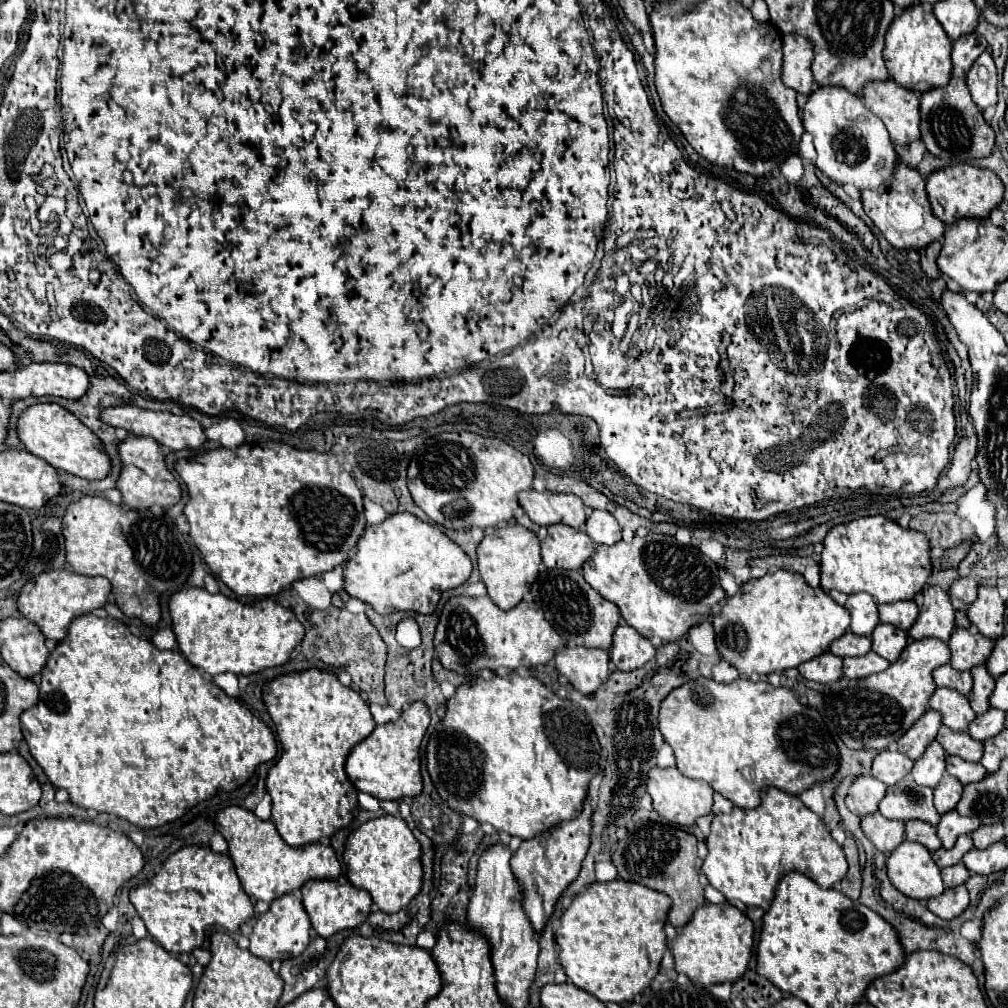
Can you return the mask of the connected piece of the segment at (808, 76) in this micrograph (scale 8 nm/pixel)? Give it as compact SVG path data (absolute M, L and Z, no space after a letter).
M786 35L782 83L786 83L786 87L794 89L796 93L808 97L814 91L814 77L810 71L812 61L814 61L812 43L800 35Z

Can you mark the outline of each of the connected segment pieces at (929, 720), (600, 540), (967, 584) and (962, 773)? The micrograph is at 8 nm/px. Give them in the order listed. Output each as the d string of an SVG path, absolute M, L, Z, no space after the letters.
M930 709L926 715L922 715L900 739L898 739L898 751L910 757L912 761L920 759L924 755L926 747L936 739L938 729L942 727L942 715L938 711Z
M598 509L592 511L592 515L586 521L586 533L598 545L614 545L622 541L622 527L608 511L598 511Z
M974 577L958 579L948 591L954 609L968 609L970 603L974 603L974 599L978 597L978 587L980 587L980 581Z
M952 755L946 757L946 771L950 775L954 775L962 785L982 781L988 775L988 771L982 767L982 763L970 763L970 761L952 757Z

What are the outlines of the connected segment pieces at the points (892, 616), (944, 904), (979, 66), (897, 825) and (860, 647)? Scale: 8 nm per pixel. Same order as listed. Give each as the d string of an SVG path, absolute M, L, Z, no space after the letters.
M898 601L898 603L890 603L890 605L878 605L880 611L880 621L882 623L890 623L898 629L908 631L914 623L914 619L918 619L918 605L914 601Z
M960 885L960 887L946 889L946 891L944 891L942 895L938 895L938 897L928 899L928 909L930 909L934 915L938 915L938 917L950 921L950 919L956 919L958 915L962 915L962 911L968 907L968 903L970 903L968 891L966 891L964 885Z
M982 53L972 69L966 75L966 85L970 89L972 101L984 111L992 105L996 105L996 85L998 85L998 73L994 59L990 53Z
M872 813L862 817L862 831L874 843L878 851L890 855L906 837L904 837L904 823L890 821L880 813Z
M844 633L840 639L836 639L830 645L830 653L838 657L862 657L868 651L872 651L872 639L870 637L858 637L854 633Z

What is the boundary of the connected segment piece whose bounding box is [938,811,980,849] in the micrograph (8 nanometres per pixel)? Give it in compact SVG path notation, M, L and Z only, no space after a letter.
M948 811L942 815L942 819L938 823L938 837L942 839L942 845L950 849L950 847L954 847L954 843L960 835L970 835L978 827L980 827L978 819L962 817L962 815L958 815L958 811Z

